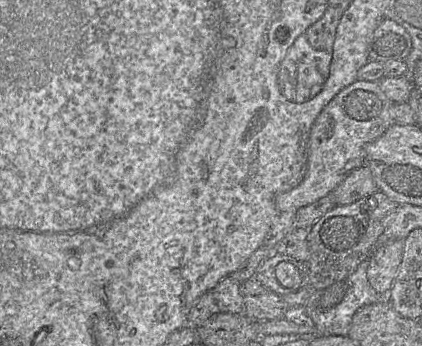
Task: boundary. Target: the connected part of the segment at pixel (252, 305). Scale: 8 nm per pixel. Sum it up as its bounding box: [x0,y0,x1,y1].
[241,278,290,321]

